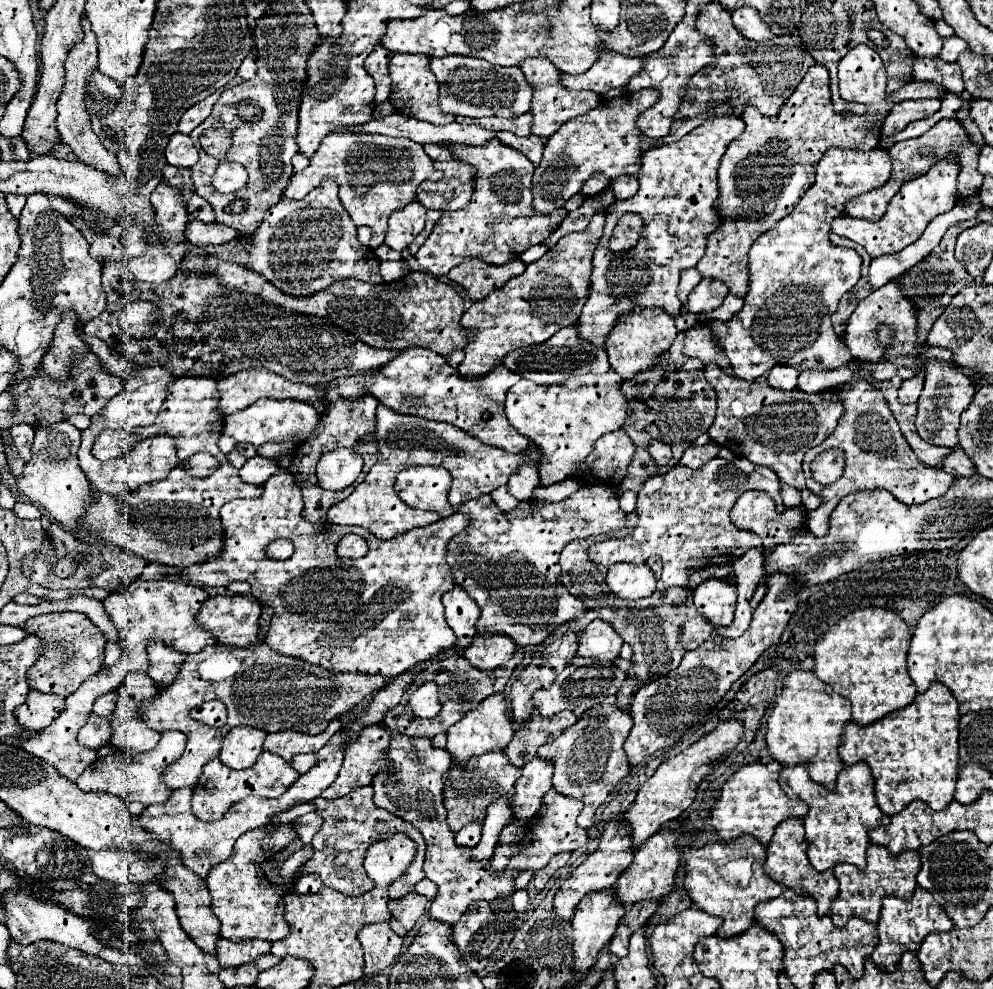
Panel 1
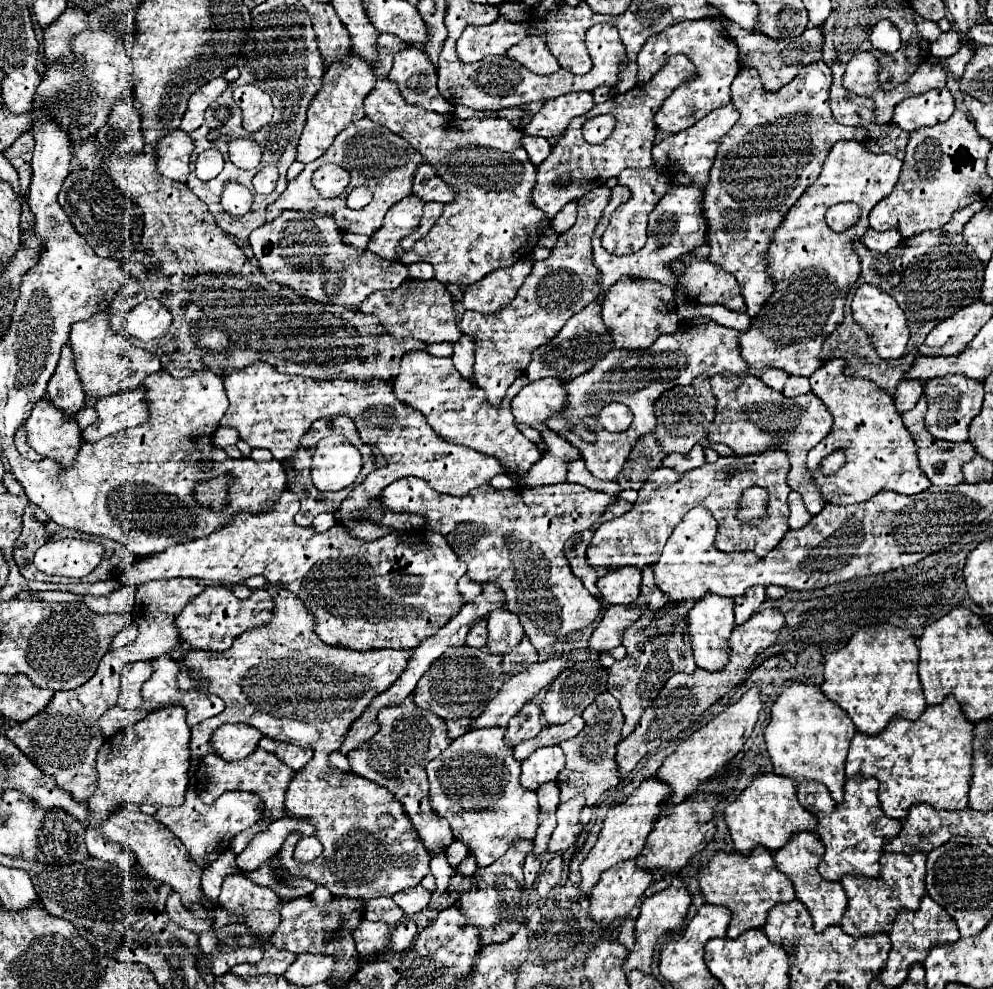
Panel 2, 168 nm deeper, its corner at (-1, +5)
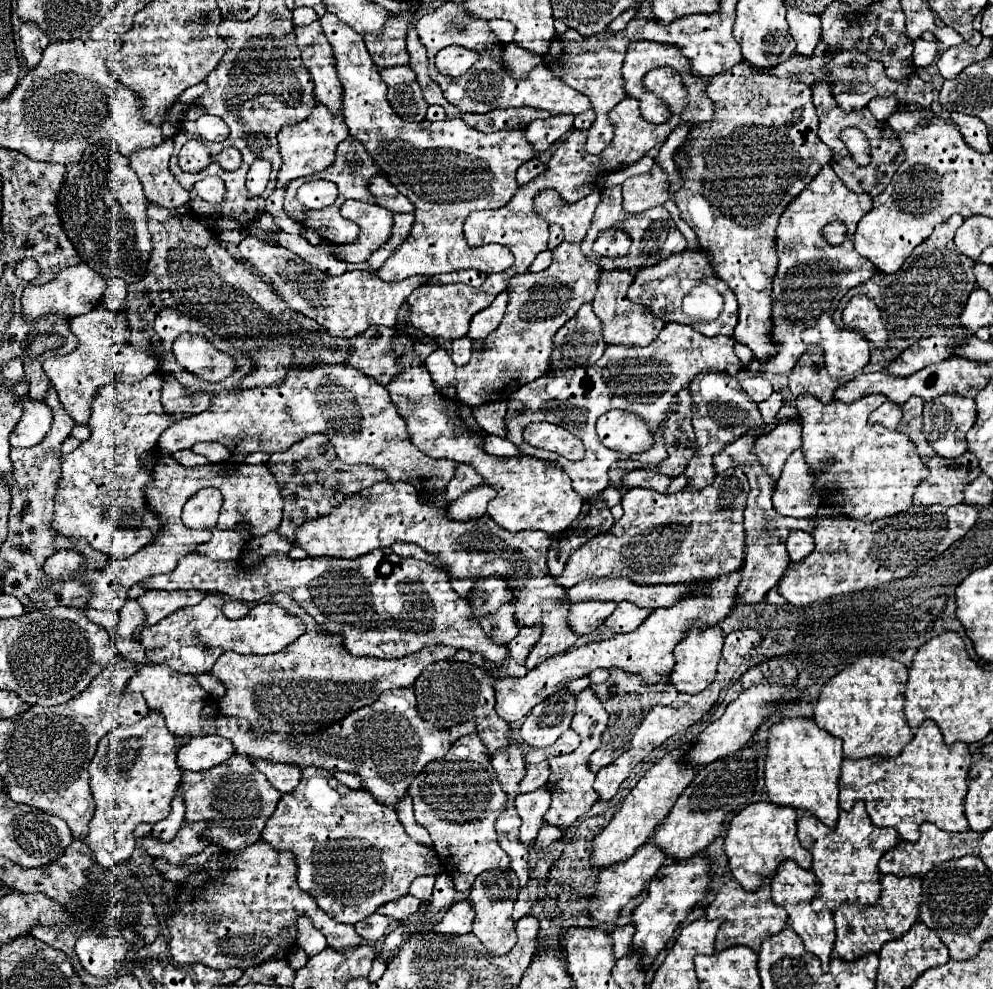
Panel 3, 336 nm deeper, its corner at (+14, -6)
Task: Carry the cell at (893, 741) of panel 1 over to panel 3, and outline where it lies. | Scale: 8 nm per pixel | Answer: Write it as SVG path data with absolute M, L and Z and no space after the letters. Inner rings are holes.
M923 722L921 728L915 730L915 738L897 758L845 758L839 778L839 806L851 810L857 800L863 800L875 826L891 826L909 842L919 840L919 826L923 822L933 822L945 832L967 832L971 828L963 812L963 798L967 794L971 762L967 744L955 742L953 746L945 746L937 724Z

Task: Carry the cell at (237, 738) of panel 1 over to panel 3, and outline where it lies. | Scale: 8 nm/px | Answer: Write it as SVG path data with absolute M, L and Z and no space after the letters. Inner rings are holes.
M201 736L191 738L177 752L177 762L181 770L201 772L221 764L229 754L235 754L235 748L223 736Z

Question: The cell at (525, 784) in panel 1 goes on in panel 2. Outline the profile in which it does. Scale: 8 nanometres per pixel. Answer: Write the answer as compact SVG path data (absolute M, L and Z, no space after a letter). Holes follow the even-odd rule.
M558 745L540 747L528 759L522 761L520 783L524 789L534 791L542 783L556 781L562 767L564 767L564 751Z

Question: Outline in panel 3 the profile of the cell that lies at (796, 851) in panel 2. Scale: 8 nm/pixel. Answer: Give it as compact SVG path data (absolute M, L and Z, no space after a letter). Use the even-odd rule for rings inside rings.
M793 860L783 862L779 866L779 870L777 870L777 874L773 876L773 882L771 882L773 902L787 910L789 920L791 920L791 928L803 940L805 950L813 952L823 962L823 970L827 972L829 970L831 952L833 952L833 942L835 942L835 922L833 922L833 914L829 910L815 912L811 908L811 900L815 898L817 890L819 890L819 882L817 882L817 876L813 874L813 870L803 870Z

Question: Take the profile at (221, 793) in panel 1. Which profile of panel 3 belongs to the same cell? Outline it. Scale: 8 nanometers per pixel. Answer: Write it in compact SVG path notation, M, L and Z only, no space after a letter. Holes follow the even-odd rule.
M233 754L229 760L203 772L183 772L181 798L185 804L183 822L211 822L213 832L205 832L209 844L217 844L225 850L243 850L249 844L261 840L265 822L277 808L281 792L275 790L269 780L253 766L245 754Z

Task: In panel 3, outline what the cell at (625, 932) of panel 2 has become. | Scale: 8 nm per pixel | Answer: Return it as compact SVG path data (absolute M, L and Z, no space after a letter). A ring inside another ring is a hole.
M629 924L629 926L619 926L611 932L611 938L615 942L613 950L615 950L615 958L623 958L631 952L631 946L633 946L633 934L635 934L635 926Z

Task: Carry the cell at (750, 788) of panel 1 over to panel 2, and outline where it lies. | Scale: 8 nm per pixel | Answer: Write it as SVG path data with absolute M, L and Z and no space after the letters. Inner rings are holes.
M758 773L752 777L750 785L724 809L724 821L732 835L738 853L750 851L754 845L762 845L770 851L778 851L784 841L796 831L814 831L816 817L806 811L796 799L796 781L776 773Z

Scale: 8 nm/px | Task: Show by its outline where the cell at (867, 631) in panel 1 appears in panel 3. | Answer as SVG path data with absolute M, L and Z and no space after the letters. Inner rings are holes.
M873 654L860 656L823 686L813 720L821 730L843 740L845 758L895 758L913 738L903 712L905 684L907 668L893 658Z

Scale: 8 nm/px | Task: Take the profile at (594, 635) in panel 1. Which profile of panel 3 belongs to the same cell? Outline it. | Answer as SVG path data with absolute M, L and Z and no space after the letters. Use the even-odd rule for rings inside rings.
M619 602L615 612L605 620L605 626L613 632L633 632L653 610L641 608L629 602Z

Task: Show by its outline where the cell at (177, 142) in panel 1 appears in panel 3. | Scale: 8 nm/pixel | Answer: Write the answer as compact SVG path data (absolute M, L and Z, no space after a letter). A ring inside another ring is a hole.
M165 140L161 146L135 152L129 158L131 168L143 184L147 200L165 208L177 208L179 204L189 202L189 192L169 172L167 160L171 158L171 152L173 142Z

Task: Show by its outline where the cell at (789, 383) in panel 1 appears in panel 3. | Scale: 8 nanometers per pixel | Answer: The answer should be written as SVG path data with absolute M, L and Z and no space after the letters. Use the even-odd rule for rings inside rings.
M747 376L741 380L741 386L751 396L751 400L757 404L767 400L773 394L773 386L763 376Z

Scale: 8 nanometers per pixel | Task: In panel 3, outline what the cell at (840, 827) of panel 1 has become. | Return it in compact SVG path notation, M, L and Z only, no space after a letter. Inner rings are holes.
M855 802L853 810L849 810L849 812L841 810L835 830L829 830L823 822L813 818L813 814L809 814L805 810L797 810L797 836L799 836L801 846L807 848L813 854L811 870L815 872L815 876L819 878L819 884L821 884L821 888L817 892L817 898L813 900L813 908L817 912L821 912L825 908L835 912L845 902L847 904L857 904L857 906L875 906L877 904L879 894L881 894L881 882L879 882L881 880L881 872L879 872L877 862L887 850L891 850L893 846L897 846L901 842L901 838L899 838L895 828L877 828L877 826L873 826L871 818L865 812L865 804L863 802Z

